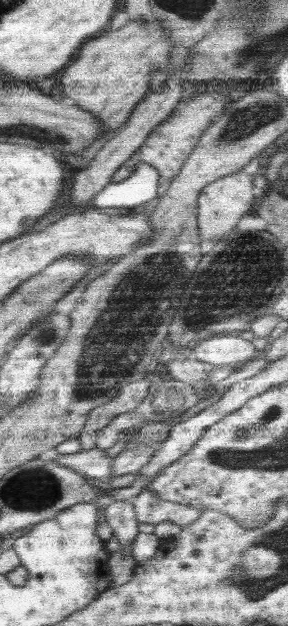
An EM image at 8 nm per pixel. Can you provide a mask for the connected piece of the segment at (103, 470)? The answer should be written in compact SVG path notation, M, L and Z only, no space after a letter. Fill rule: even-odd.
M90 449L78 453L59 455L52 459L62 466L74 469L88 480L98 478L106 479L111 475L113 459L108 457L104 449Z

